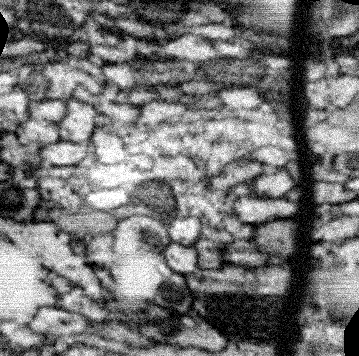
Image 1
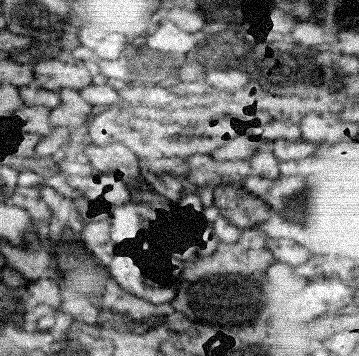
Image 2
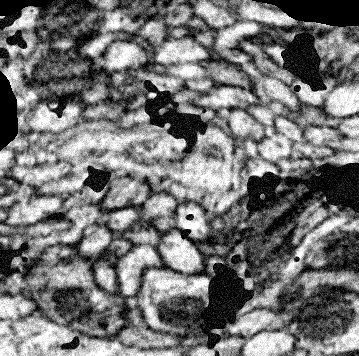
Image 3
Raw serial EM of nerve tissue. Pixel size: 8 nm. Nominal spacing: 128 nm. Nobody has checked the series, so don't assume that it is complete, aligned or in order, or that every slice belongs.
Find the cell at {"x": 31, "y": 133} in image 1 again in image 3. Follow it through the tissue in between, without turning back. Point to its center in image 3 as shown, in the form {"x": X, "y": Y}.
{"x": 280, "y": 146}

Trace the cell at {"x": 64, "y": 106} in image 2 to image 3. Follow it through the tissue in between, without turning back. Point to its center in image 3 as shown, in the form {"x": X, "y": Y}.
{"x": 241, "y": 123}

